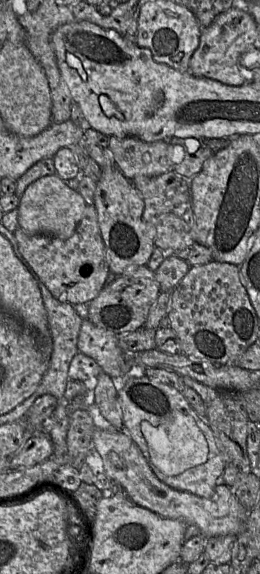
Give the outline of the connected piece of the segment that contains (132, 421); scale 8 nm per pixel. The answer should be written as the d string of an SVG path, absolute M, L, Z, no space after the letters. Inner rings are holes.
M147 376L125 379L119 391L123 429L142 452L157 478L169 487L210 498L224 471L224 458L207 420L190 406L182 392Z

